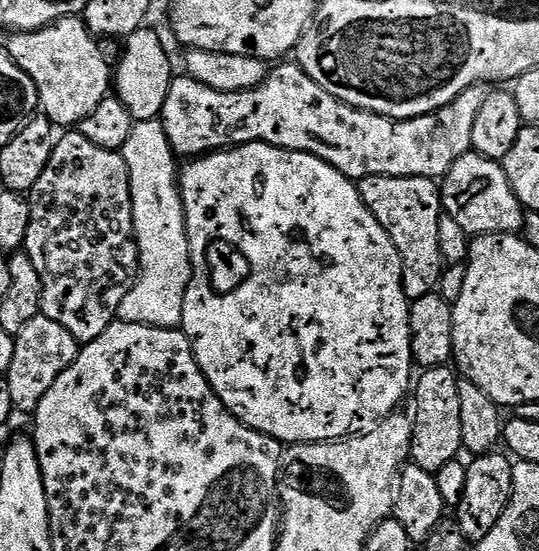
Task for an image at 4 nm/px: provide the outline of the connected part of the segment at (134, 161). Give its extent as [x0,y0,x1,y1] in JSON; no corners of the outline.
[119,118,192,328]

